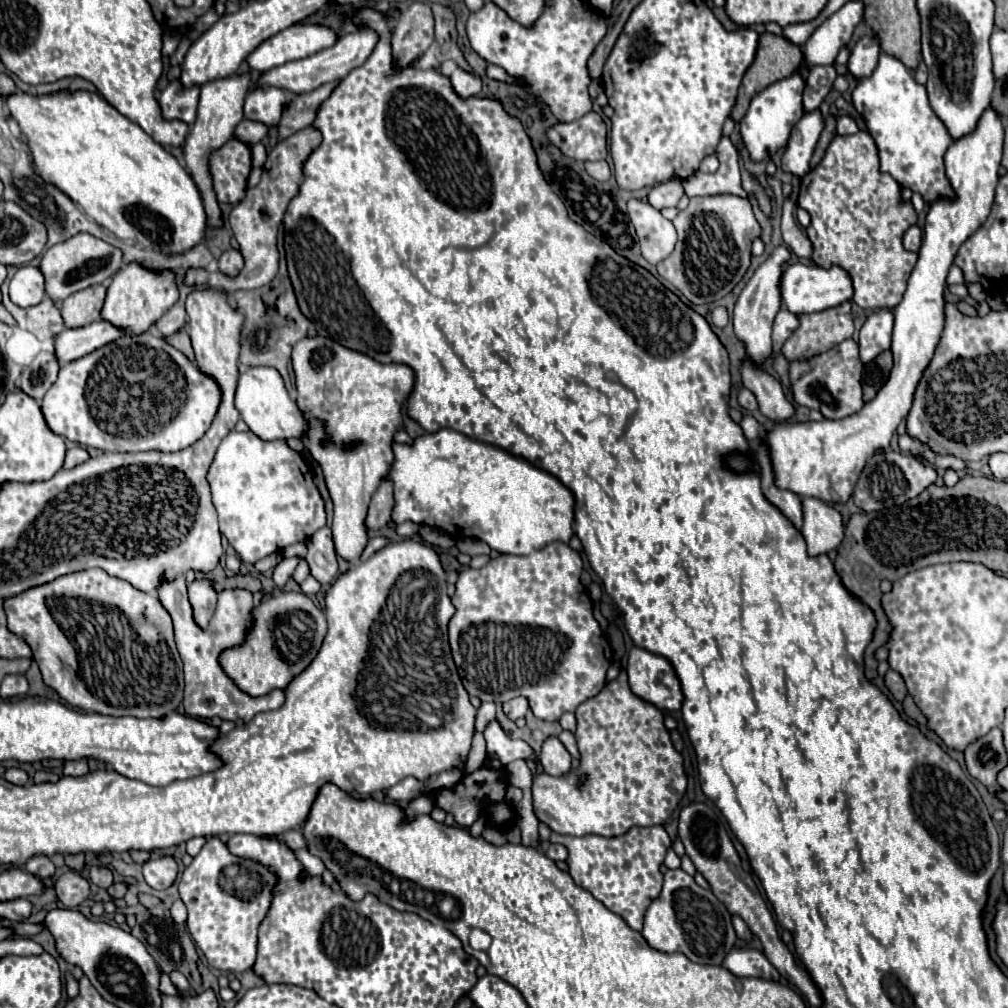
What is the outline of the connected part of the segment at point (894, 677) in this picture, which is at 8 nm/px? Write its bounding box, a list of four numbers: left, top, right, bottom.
[885,669,907,701]

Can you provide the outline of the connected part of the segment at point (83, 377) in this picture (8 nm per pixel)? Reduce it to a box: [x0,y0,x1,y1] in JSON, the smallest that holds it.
[41,333,221,453]

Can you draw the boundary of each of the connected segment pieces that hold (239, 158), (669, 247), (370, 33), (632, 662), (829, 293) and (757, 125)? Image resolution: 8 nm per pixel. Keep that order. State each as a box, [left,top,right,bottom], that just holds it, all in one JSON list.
[[209,137,251,205],[627,199,677,265],[259,27,379,93],[627,647,681,709],[781,265,853,313],[739,73,805,161]]

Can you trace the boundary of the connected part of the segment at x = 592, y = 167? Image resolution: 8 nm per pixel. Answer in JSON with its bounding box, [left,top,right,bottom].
[585,161,611,181]

